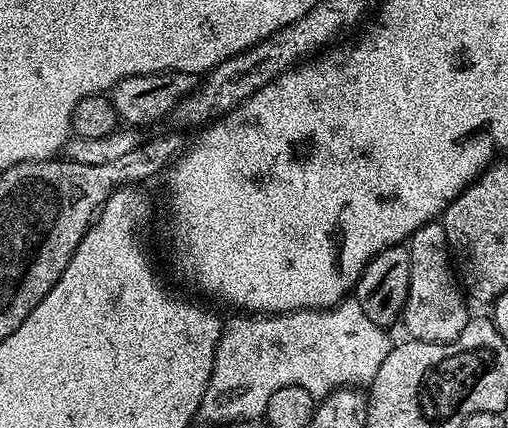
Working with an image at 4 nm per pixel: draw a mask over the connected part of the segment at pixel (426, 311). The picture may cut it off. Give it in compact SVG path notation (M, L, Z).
M443 222L424 224L412 233L406 244L410 255L410 291L401 313L402 326L408 331L407 336L415 341L452 342L462 333L470 313L451 260Z

